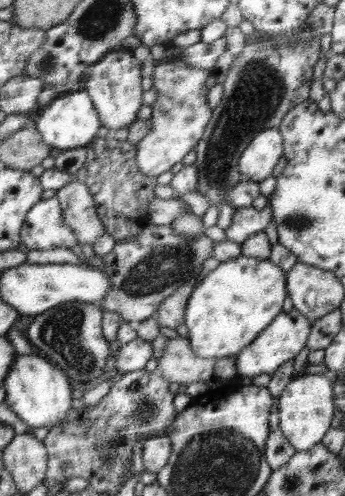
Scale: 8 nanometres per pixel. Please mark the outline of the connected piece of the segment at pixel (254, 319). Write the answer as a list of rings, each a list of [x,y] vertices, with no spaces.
[[[238,255],[234,259],[221,262],[194,287],[187,303],[184,325],[188,328],[189,343],[194,354],[205,358],[223,358],[238,354],[248,347],[272,323],[272,320],[282,314],[284,299],[289,294],[286,293],[287,285],[284,271],[270,260]]]

